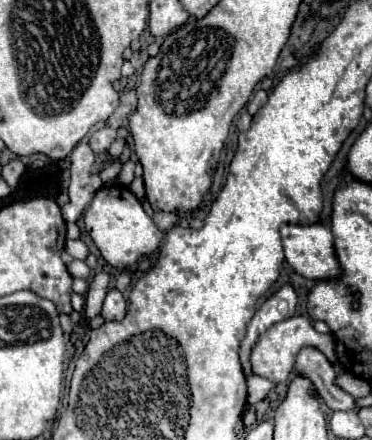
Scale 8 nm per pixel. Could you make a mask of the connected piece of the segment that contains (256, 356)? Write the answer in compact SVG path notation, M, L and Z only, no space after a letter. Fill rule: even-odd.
M290 317L286 321L280 321L280 323L274 323L254 345L252 353L250 353L250 365L252 365L252 373L254 375L260 375L260 377L266 377L270 381L276 381L276 383L282 383L288 379L290 371L294 369L294 357L296 353L306 347L306 345L312 345L316 349L320 349L330 361L336 361L336 353L334 353L334 339L332 335L322 335L322 333L316 333L314 327L310 325L310 321L306 317Z

